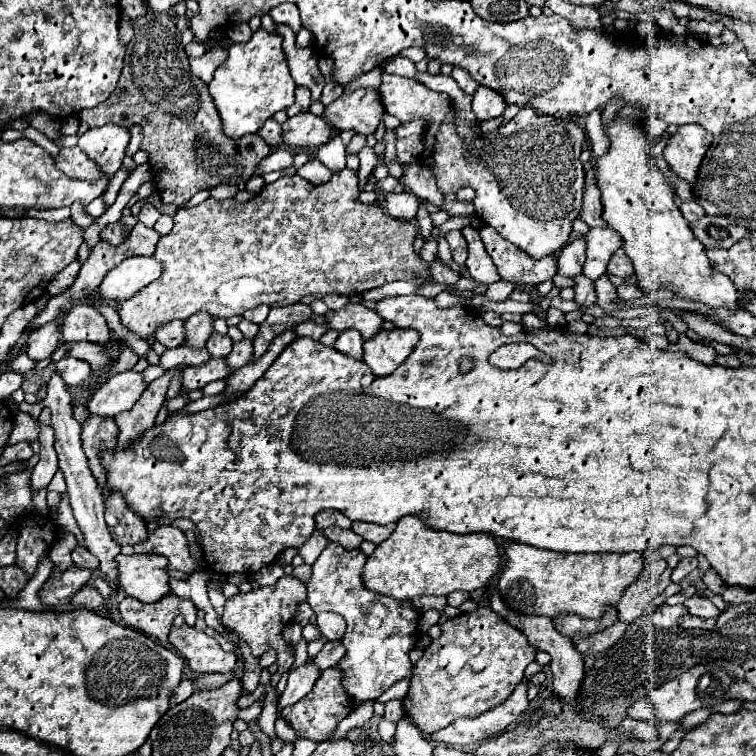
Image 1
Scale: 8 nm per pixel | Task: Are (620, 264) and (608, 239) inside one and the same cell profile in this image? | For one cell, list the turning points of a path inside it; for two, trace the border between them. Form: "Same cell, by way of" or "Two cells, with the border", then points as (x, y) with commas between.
Two cells, with the border (607, 272), (607, 267), (610, 263), (610, 260), (612, 259), (612, 256), (621, 247), (623, 247)

